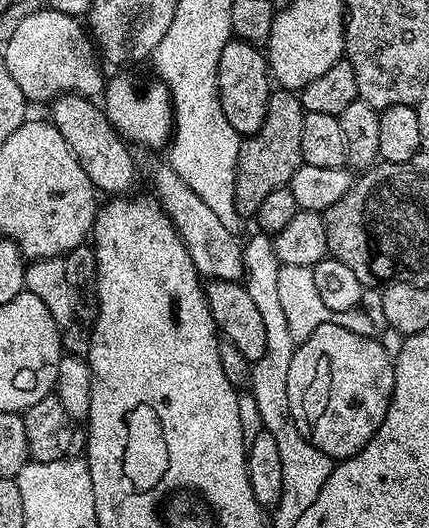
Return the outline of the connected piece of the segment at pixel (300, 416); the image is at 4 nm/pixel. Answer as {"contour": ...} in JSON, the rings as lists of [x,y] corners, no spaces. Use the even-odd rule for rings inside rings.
{"contour":[[[349,324],[316,327],[308,339],[297,342],[292,363],[288,367],[288,407],[300,435],[324,455],[345,459],[356,455],[376,435],[394,394],[394,363],[392,353],[378,341],[350,329]]]}

